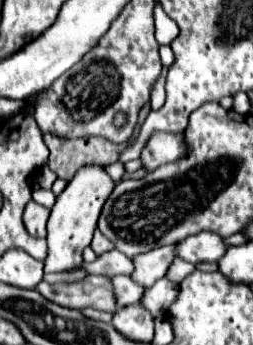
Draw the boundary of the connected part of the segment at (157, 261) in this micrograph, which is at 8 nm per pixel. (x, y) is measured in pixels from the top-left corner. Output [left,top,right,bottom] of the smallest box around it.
[133,245,177,287]

